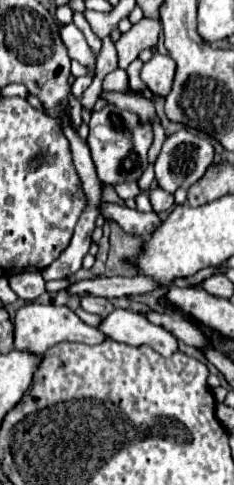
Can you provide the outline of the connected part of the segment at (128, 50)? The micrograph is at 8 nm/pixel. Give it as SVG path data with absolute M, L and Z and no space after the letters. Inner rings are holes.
M142 17L140 21L142 21L142 25L138 25L138 23L132 25L132 29L128 33L122 33L122 37L114 43L118 49L122 67L128 67L142 49L154 47L158 41L162 23L158 19L148 19L148 17Z

